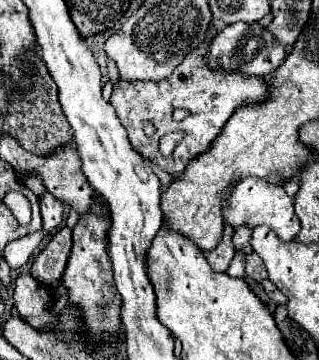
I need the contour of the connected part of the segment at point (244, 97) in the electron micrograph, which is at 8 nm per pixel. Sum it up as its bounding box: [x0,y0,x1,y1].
[109,43,269,177]

